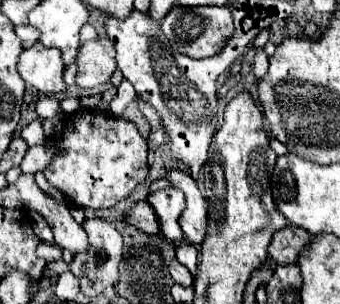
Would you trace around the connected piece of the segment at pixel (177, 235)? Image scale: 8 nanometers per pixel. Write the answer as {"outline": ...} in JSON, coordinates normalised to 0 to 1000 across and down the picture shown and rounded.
{"outline":[[[491,615],[474,628],[456,628],[432,648],[432,661],[444,668],[444,681],[456,688],[462,714],[468,714],[468,740],[474,740],[474,766],[497,786],[532,786],[538,780],[538,753],[526,740],[526,714],[538,701],[544,668],[544,641],[526,622]]]}

